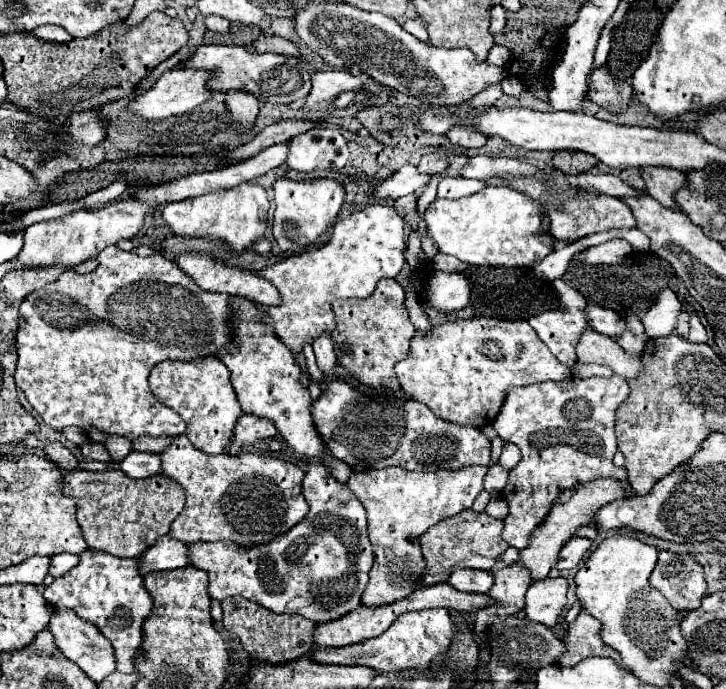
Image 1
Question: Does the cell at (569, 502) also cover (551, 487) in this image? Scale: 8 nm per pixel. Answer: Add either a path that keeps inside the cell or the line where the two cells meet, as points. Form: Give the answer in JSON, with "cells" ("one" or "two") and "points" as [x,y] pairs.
{"cells":"two","points":[[538,528],[545,522],[550,509],[553,509],[559,496],[564,494],[564,491],[572,490],[578,485],[601,479]]}

